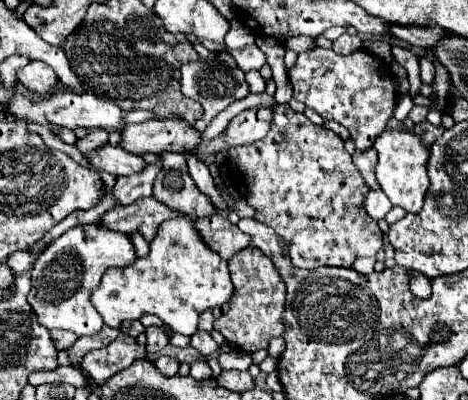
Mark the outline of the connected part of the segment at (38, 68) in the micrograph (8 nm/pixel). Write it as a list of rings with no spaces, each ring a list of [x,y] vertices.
[[[31,60],[27,66],[17,70],[17,82],[23,84],[33,96],[45,98],[53,92],[55,82],[57,82],[57,74],[45,66],[43,62]]]

